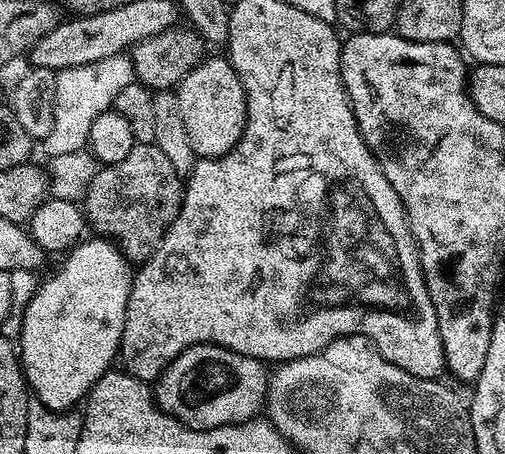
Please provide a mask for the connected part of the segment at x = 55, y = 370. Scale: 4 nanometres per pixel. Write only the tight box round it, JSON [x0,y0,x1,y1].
[19,239,134,412]

